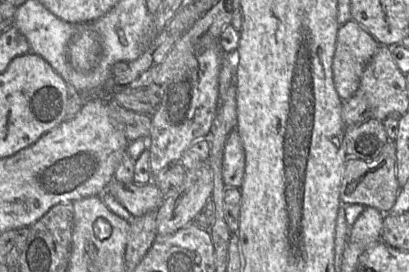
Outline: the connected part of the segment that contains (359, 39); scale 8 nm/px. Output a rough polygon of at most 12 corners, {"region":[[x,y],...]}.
{"region":[[355,20],[340,25],[333,80],[344,101],[379,47]]}

